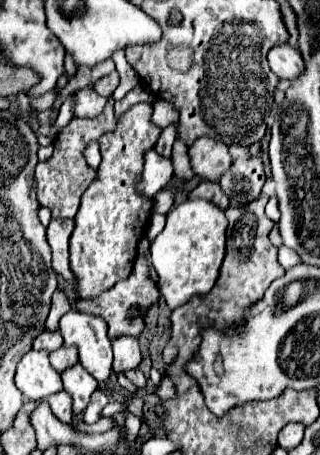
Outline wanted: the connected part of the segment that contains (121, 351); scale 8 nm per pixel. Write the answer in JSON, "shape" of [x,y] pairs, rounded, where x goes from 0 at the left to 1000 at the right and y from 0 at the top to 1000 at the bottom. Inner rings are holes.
{"shape":[[[375,741],[375,745],[350,749],[350,763],[356,763],[356,807],[350,807],[350,815],[369,833],[369,846],[381,846],[400,859],[425,859],[425,851],[388,829],[388,815],[431,807],[438,793],[444,793],[444,771],[438,771],[438,758],[431,758],[431,745]]]}

